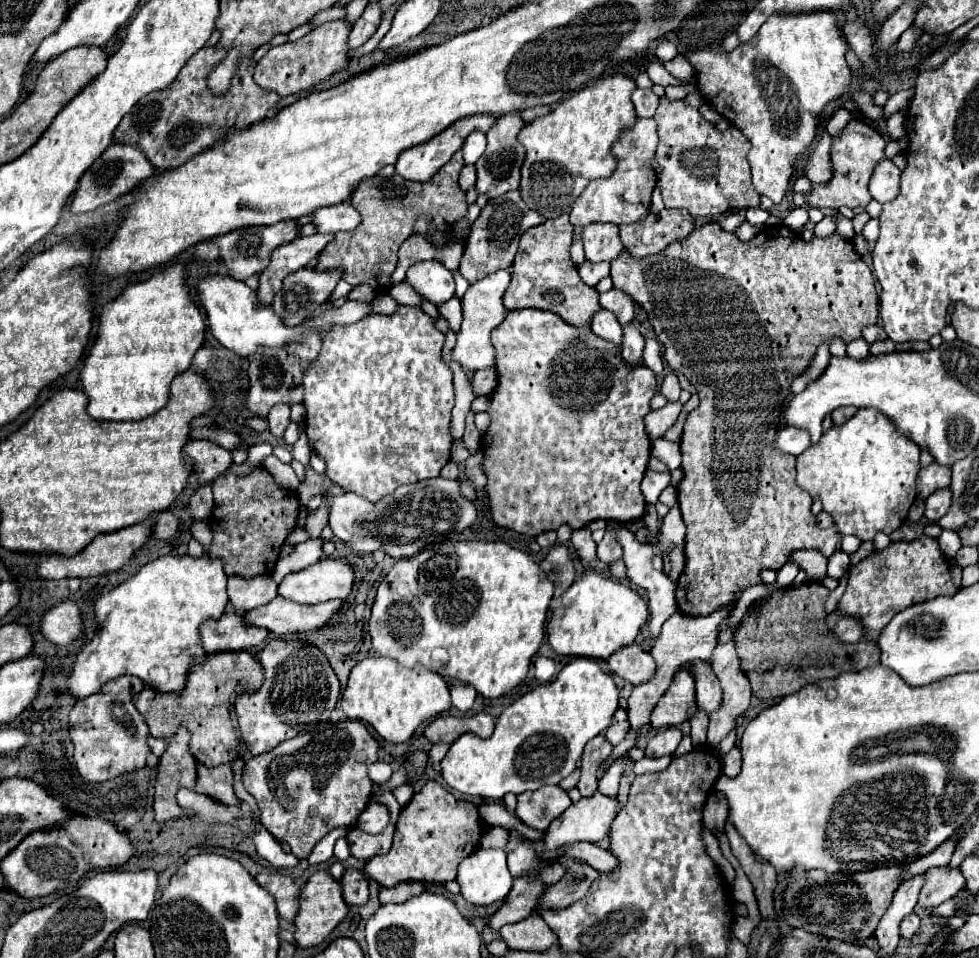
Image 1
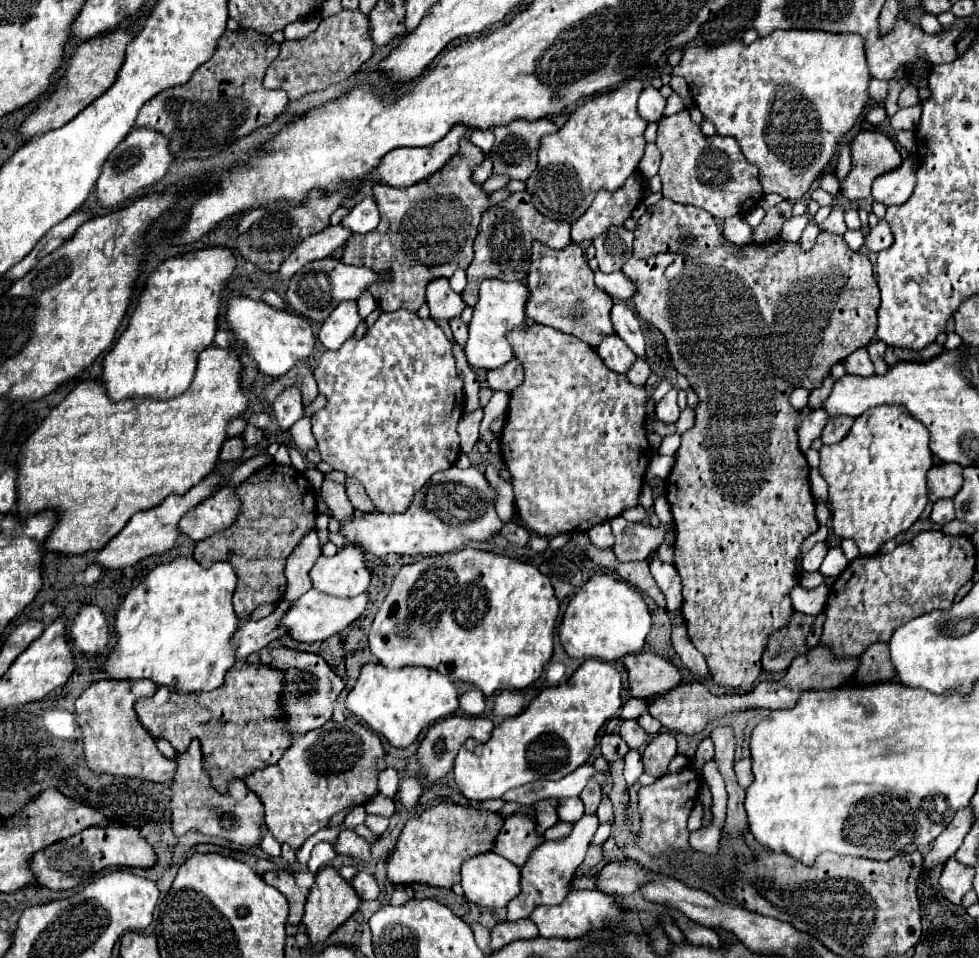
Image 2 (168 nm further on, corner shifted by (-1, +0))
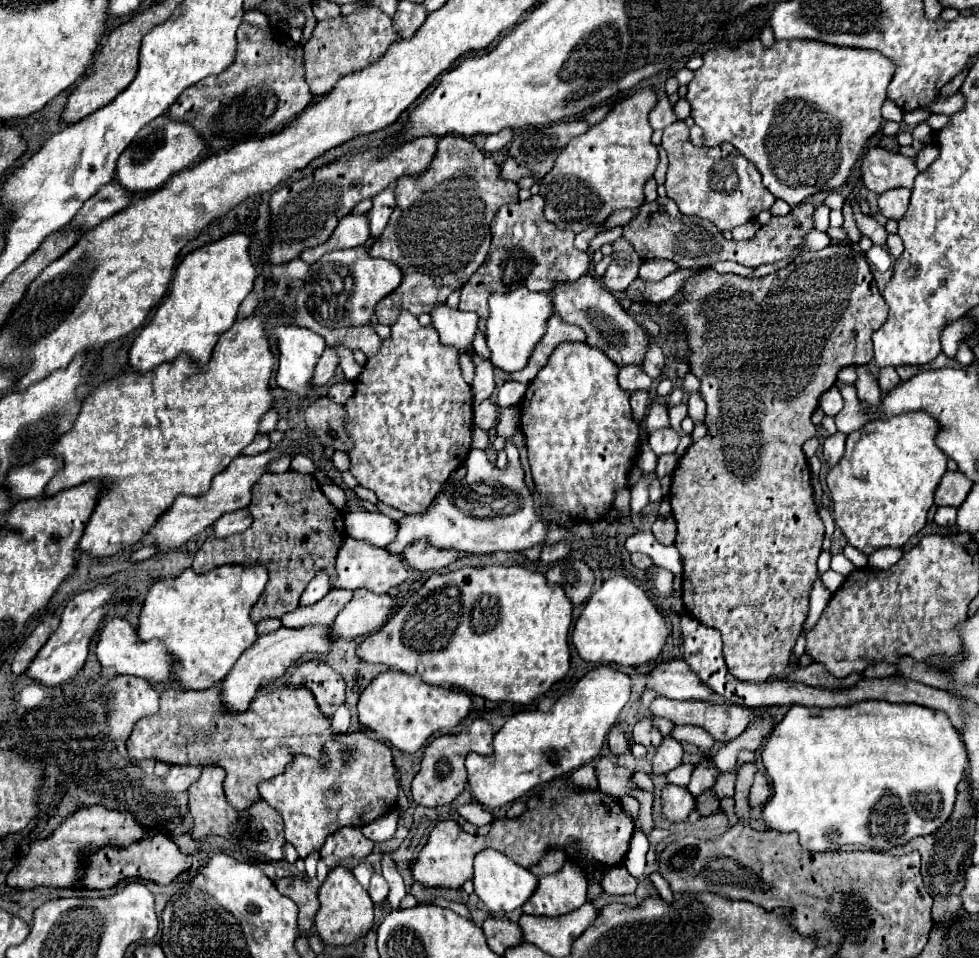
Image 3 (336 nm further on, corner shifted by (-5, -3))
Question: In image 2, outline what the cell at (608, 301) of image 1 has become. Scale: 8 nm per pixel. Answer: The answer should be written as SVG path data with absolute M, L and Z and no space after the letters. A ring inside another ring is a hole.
M616 303L612 307L612 323L616 333L626 341L626 345L636 353L636 357L646 357L646 343L640 331L634 311L626 303Z

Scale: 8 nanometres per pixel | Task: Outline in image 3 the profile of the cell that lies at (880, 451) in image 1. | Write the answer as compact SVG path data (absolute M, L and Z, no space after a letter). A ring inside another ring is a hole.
M904 412L884 420L872 420L862 430L848 434L846 452L826 476L826 486L832 498L832 512L836 526L844 532L848 544L864 552L866 556L878 548L894 546L900 548L926 524L926 514L934 504L934 490L946 472L946 454L934 444L938 424L924 412Z

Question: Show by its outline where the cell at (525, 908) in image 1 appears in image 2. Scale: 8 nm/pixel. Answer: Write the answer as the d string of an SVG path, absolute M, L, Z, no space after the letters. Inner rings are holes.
M584 815L580 821L574 823L574 829L566 839L546 841L532 851L528 863L522 867L522 893L514 897L508 905L508 921L518 921L522 917L528 917L538 905L560 905L564 901L564 897L572 891L570 887L572 879L576 875L576 869L586 857L588 843L596 833L598 825L600 823L596 815Z

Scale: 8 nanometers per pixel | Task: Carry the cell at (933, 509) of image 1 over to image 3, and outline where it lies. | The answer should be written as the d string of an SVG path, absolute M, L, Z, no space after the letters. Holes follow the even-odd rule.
M940 506L940 508L936 510L934 522L936 522L936 524L940 524L940 526L952 526L952 524L956 524L956 508Z

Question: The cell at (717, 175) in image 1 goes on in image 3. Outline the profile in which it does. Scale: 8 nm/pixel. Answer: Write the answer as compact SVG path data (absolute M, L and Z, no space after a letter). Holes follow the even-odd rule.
M682 120L664 128L662 148L668 152L670 162L664 184L668 198L678 204L682 214L708 218L720 228L720 232L756 220L756 216L762 210L768 210L776 200L764 188L756 166L744 160L744 156L740 156L732 144L724 142L714 148L694 146L690 142L688 126Z

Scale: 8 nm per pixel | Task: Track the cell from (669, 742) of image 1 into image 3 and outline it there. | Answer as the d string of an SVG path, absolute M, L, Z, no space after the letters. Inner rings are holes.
M666 736L662 740L662 744L658 746L656 754L654 754L654 760L652 760L652 772L654 774L666 774L670 772L672 768L680 766L682 764L682 744L670 736Z

